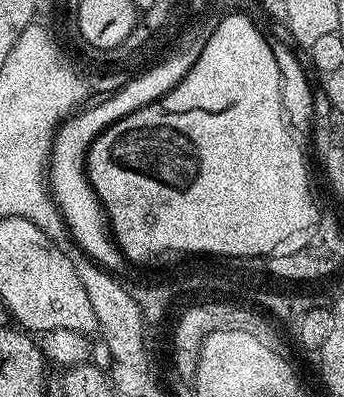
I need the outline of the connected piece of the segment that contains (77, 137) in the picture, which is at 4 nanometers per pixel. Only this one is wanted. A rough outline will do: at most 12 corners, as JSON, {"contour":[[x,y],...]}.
{"contour":[[146,80],[71,115],[50,150],[48,179],[74,241],[118,270],[106,210],[88,178],[90,136],[164,98]]}

